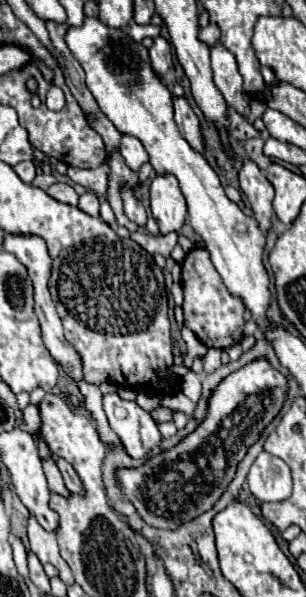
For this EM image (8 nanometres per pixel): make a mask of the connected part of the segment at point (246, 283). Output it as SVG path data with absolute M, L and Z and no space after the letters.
M86 17L82 27L68 29L66 45L84 67L86 87L98 101L102 113L116 125L120 133L134 135L142 141L146 153L150 155L150 165L158 173L172 173L178 179L188 203L190 225L202 237L206 249L210 251L212 263L222 275L224 285L232 295L244 299L246 307L252 311L254 321L264 329L264 311L270 301L268 273L262 265L266 235L256 225L254 217L244 215L240 207L226 197L214 169L180 135L172 113L172 91L152 69L148 49L142 43L130 39L128 31L112 29L102 21L90 17Z

